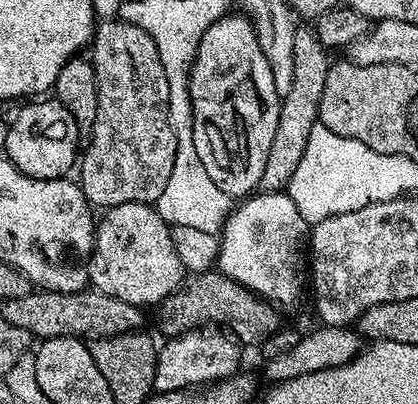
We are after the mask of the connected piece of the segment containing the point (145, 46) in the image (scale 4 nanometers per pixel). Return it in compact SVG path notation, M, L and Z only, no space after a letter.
M121 18L103 19L101 23L94 29L94 38L92 41L92 49L94 48L94 56L92 55L92 63L94 73L96 74L96 94L98 95L98 105L96 106L96 122L92 126L92 130L88 133L90 145L85 148L80 156L80 168L82 166L82 180L80 179L80 187L82 193L86 195L86 200L91 206L98 210L115 208L121 204L128 202L136 202L137 204L153 205L160 198L160 194L164 194L164 186L168 186L168 178L172 174L172 162L176 162L176 134L172 130L172 122L168 114L168 77L164 75L164 65L160 62L160 50L156 50L156 42L152 42L152 38L144 30L140 30L140 26L132 26L132 22Z

